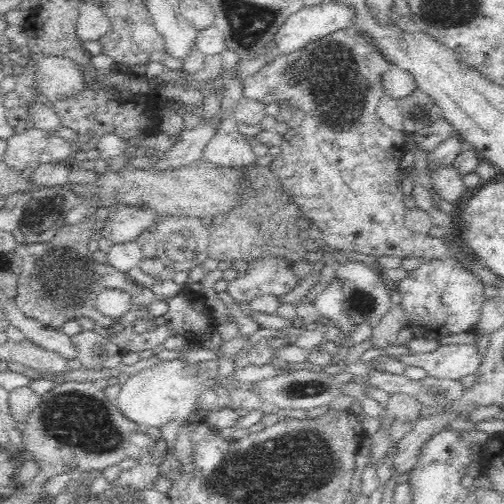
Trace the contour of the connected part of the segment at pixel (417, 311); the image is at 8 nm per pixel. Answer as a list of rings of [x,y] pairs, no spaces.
[[[451,258],[426,260],[397,282],[397,292],[401,296],[400,307],[406,312],[408,320],[406,326],[416,337],[435,340],[466,332],[470,328],[474,330],[485,300],[484,287],[473,272],[464,270]]]

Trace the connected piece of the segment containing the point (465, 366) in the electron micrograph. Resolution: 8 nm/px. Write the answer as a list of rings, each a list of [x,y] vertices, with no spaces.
[[[454,342],[437,345],[430,352],[400,354],[395,359],[407,367],[424,368],[433,378],[459,381],[461,377],[473,374],[481,363],[483,358],[478,348],[474,342]]]

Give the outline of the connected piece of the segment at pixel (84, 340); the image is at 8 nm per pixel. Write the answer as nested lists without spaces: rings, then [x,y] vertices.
[[[81,330],[78,334],[70,336],[76,347],[76,358],[83,368],[122,368],[121,357],[123,351],[112,341],[95,330]]]

